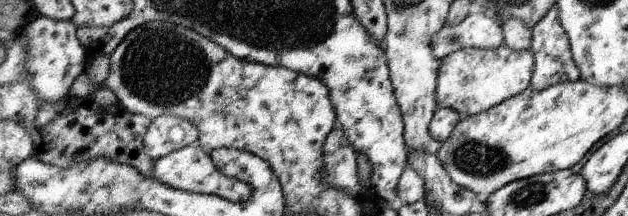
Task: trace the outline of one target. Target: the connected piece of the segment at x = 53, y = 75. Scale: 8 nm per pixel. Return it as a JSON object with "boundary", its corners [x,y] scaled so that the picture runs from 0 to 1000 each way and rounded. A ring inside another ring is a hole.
{"boundary":[[[64,74],[40,116],[30,167],[46,222],[43,319],[49,333],[45,389],[54,403],[62,449],[94,491],[110,444],[119,370],[139,324],[140,250],[126,181],[119,97],[91,97],[84,79]]]}

